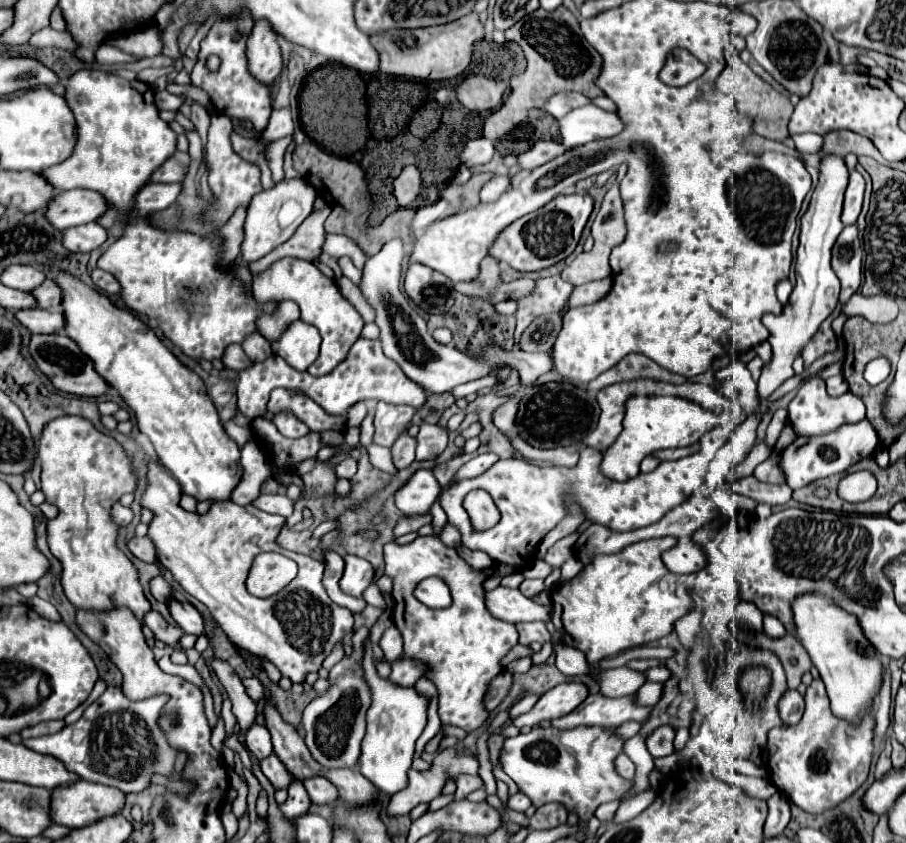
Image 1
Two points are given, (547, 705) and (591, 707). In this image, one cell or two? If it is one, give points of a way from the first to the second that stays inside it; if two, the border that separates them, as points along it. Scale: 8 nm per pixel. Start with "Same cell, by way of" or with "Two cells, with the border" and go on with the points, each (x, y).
Two cells, with the border (575, 710), (587, 699), (590, 693)

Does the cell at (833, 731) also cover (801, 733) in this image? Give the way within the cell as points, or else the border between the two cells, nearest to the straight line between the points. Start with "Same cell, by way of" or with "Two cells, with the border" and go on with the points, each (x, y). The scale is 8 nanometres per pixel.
Same cell, by way of (817, 729)

